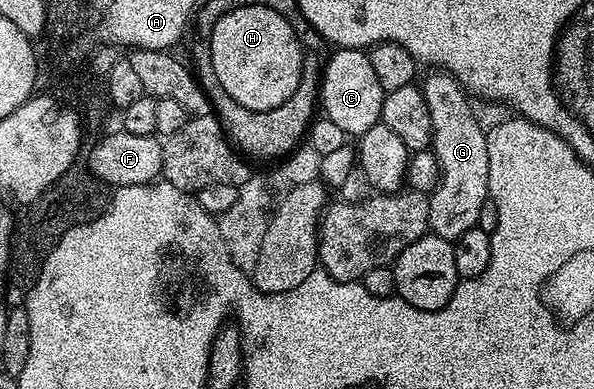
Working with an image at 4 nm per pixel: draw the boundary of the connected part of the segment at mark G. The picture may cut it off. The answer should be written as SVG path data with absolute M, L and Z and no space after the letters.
M432 70L422 80L426 110L430 110L432 142L430 150L438 158L440 180L428 196L430 218L428 226L431 235L455 242L466 230L477 227L482 204L490 199L490 157L486 155L488 133L485 125L476 121L468 105L469 93L454 76L443 70Z

